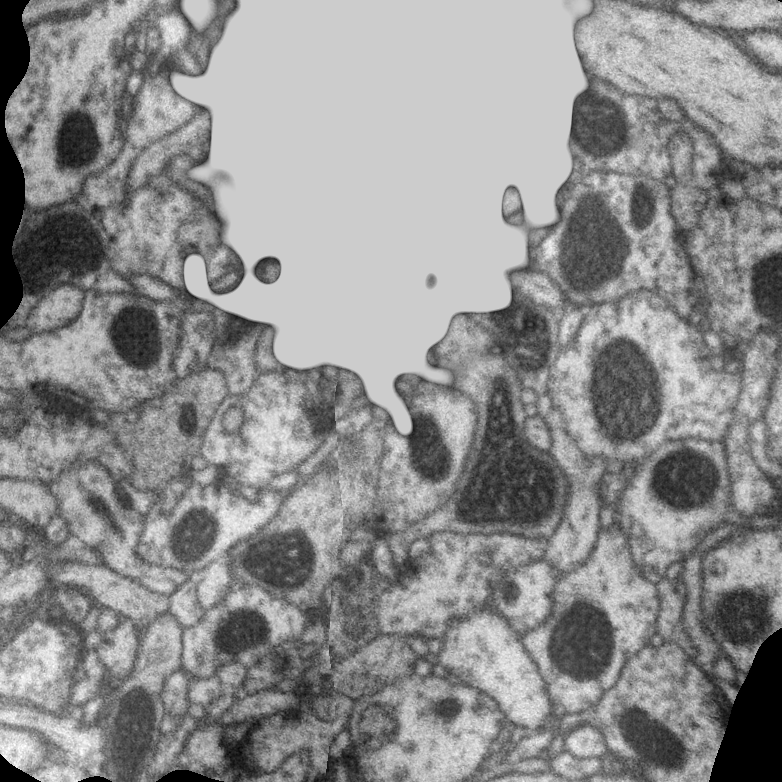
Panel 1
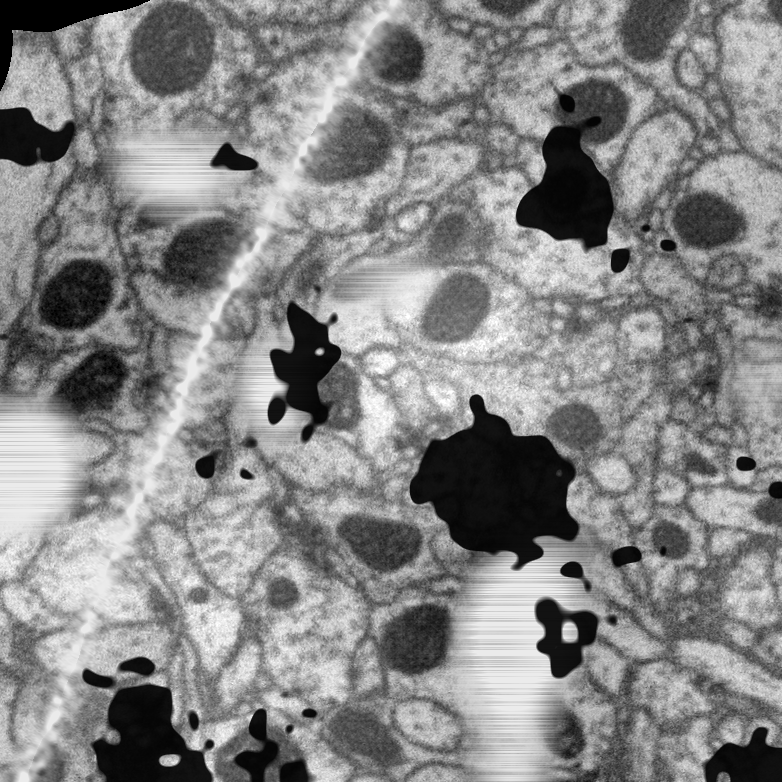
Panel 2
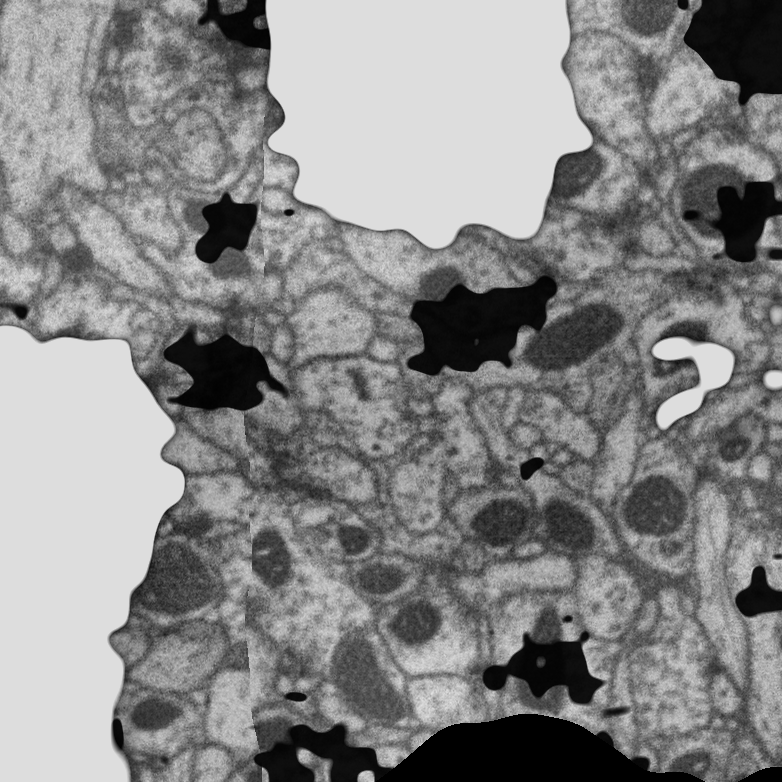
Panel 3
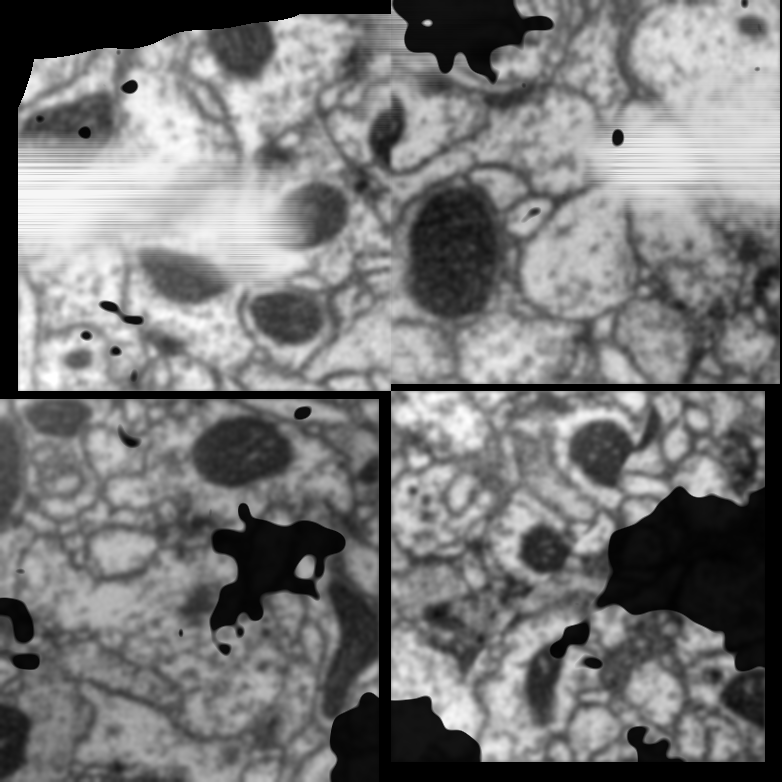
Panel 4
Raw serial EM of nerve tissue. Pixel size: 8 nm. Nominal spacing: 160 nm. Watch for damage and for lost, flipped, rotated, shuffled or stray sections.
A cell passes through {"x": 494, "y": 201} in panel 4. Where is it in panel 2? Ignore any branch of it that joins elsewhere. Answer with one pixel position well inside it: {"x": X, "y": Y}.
{"x": 435, "y": 168}

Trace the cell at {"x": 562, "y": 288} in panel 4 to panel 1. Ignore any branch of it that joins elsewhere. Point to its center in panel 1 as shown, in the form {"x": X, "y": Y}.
{"x": 484, "y": 650}

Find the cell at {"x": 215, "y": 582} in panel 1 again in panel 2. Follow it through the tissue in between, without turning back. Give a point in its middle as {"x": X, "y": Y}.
{"x": 611, "y": 473}

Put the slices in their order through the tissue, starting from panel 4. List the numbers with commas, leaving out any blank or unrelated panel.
4, 1, 2, 3

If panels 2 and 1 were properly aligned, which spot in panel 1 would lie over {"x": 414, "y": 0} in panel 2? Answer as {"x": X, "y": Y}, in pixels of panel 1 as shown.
{"x": 741, "y": 521}

